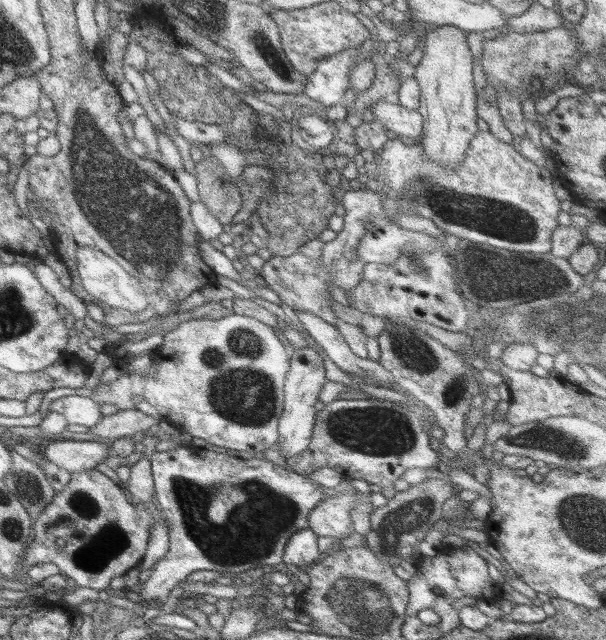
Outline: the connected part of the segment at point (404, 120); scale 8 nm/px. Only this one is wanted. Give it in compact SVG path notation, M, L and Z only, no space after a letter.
M386 101L376 102L370 108L374 121L382 123L382 127L396 133L398 139L411 143L421 142L423 119L417 110L406 109Z

